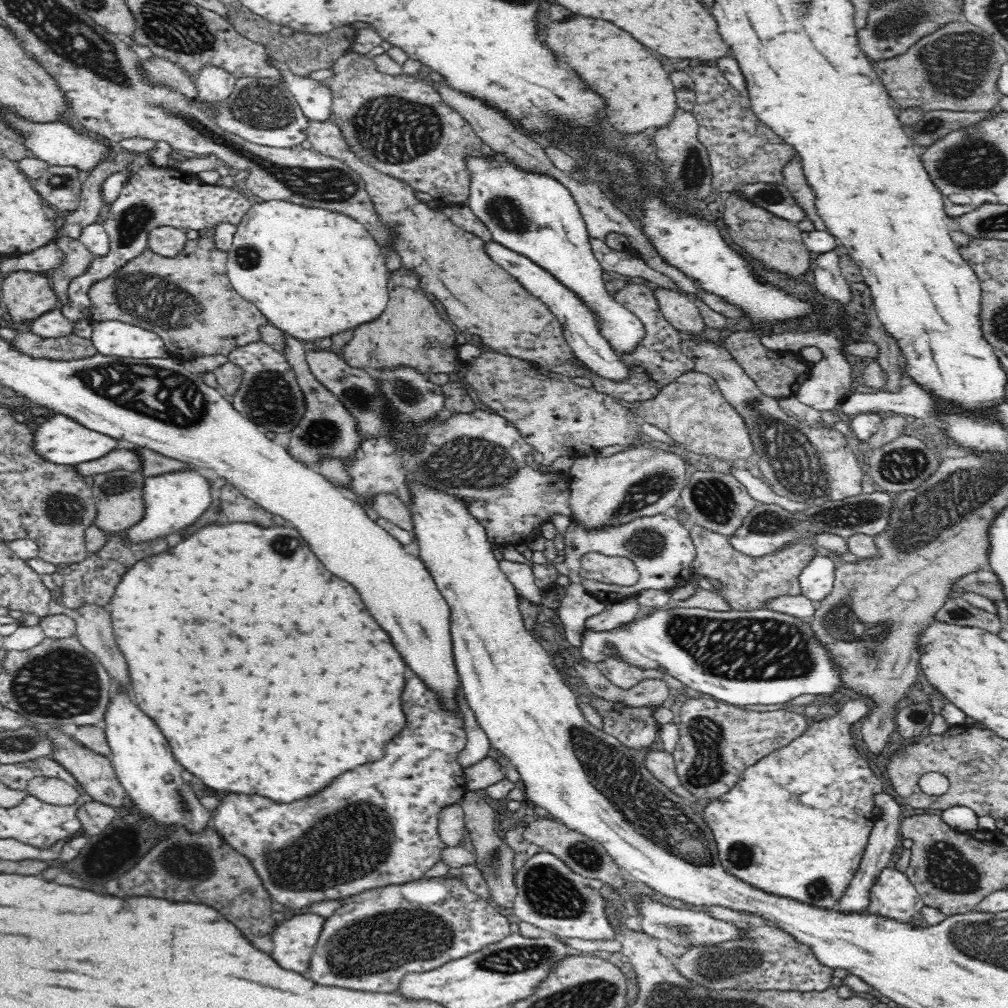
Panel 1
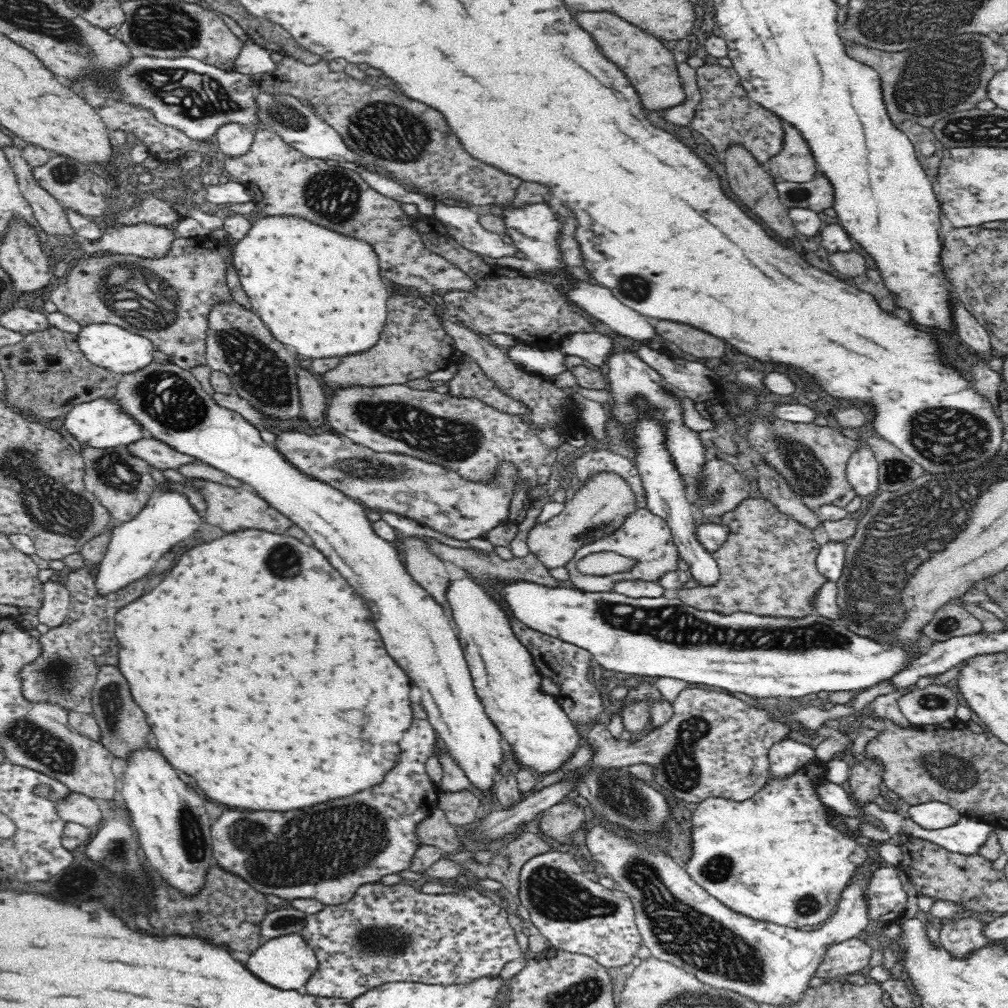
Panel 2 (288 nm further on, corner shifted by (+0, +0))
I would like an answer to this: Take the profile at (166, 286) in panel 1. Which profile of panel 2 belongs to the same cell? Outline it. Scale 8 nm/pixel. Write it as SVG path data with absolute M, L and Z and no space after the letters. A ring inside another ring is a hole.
M178 238L172 244L170 254L160 260L138 258L130 254L82 258L76 266L68 270L64 278L60 278L60 282L54 286L56 290L50 294L50 300L58 306L58 316L74 318L82 328L92 324L116 324L132 334L148 338L154 344L158 358L164 358L170 364L176 364L184 370L192 370L196 366L208 366L206 350L208 350L208 334L210 334L210 318L212 318L210 314L218 306L234 304L228 288L228 268L234 262L232 258L234 252L232 252L232 240L226 240L226 250L220 244L216 244L216 248L200 246L200 244L206 242L204 240L200 242L198 238L194 240Z

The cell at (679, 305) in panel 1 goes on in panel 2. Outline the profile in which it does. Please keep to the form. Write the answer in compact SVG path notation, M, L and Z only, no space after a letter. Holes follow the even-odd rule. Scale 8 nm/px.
M650 320L656 336L676 344L684 354L690 354L700 360L710 360L710 358L722 358L724 352L724 340L716 338L714 334L708 334L700 328L694 328L686 322L678 320Z

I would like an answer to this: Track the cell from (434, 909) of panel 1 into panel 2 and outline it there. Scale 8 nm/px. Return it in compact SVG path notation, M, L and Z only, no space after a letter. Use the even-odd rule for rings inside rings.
M362 884L354 890L354 896L348 902L326 906L322 912L306 918L302 934L320 962L306 984L306 992L322 998L346 998L352 1002L390 982L454 984L486 974L500 974L506 962L514 962L522 956L508 916L510 912L472 888L458 894L426 894L408 884Z

